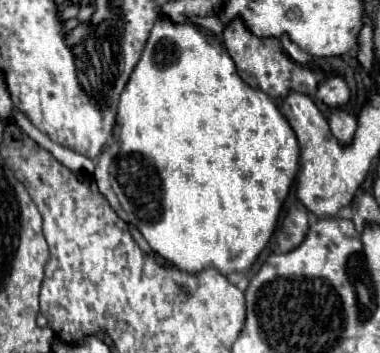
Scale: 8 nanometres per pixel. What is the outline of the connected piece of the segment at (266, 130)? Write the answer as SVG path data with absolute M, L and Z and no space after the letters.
M159 18L151 30L147 44L145 44L143 56L137 62L137 66L121 94L113 136L115 136L115 142L117 142L115 146L119 148L119 152L115 156L103 154L97 158L99 160L97 168L95 168L97 188L103 194L103 198L107 198L107 202L119 214L121 220L125 220L127 224L133 224L143 234L143 238L149 242L149 246L153 248L155 254L159 254L171 266L183 270L187 274L197 274L205 268L215 268L223 276L229 276L231 272L245 272L245 270L253 268L257 256L263 252L263 248L267 246L269 238L275 232L283 202L285 202L285 198L295 182L297 172L299 172L299 144L295 132L291 130L287 119L281 116L277 106L271 102L271 98L267 94L263 94L261 90L247 86L239 78L231 56L227 54L225 46L217 38L207 36L207 34L203 36L203 32L193 24L175 24L167 18Z

